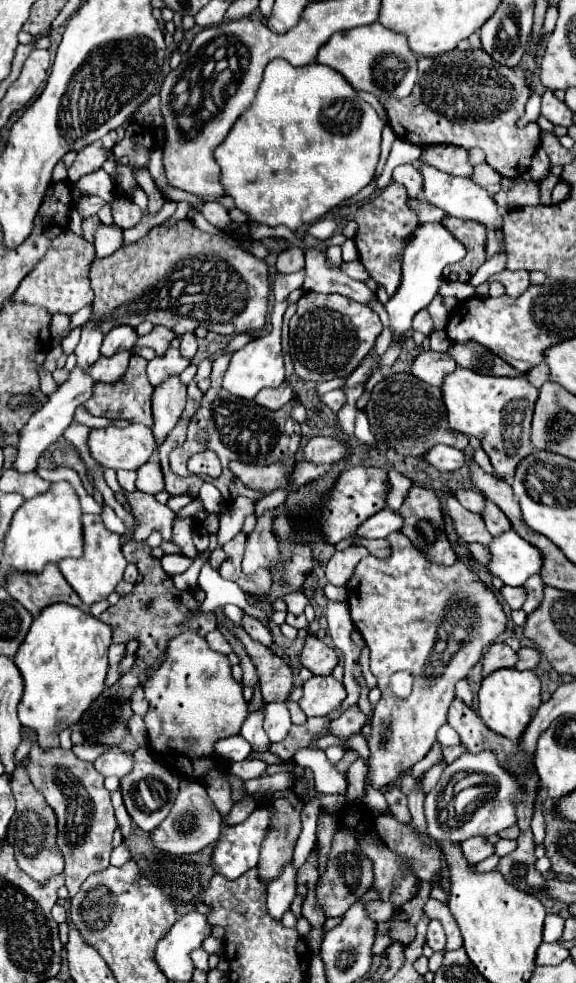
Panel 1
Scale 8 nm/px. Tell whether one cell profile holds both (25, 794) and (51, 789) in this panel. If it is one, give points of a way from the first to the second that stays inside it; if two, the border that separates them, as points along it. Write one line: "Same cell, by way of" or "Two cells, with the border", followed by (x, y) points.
Two cells, with the border (20, 765), (27, 771), (33, 786), (45, 797), (47, 804), (55, 811), (58, 822), (56, 841), (64, 858), (64, 868)

